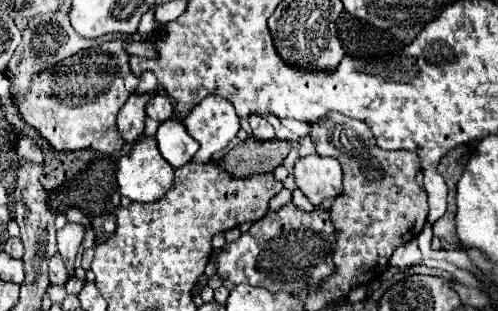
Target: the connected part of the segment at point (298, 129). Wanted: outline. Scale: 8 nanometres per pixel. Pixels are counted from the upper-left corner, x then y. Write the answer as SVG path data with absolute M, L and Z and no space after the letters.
M282 121L282 125L286 127L286 129L290 129L294 135L298 135L298 137L306 137L306 135L310 135L310 125L308 123L298 123L298 121Z

